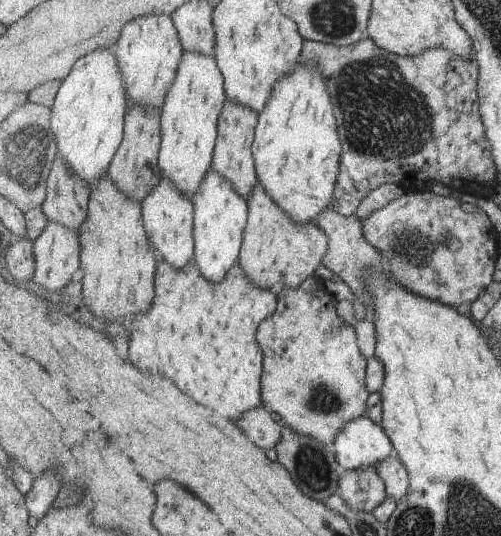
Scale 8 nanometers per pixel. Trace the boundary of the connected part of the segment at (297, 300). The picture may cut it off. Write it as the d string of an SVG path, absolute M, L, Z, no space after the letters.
M316 275L308 277L299 287L290 288L289 286L281 286L277 290L278 296L278 308L273 314L273 317L269 317L265 323L261 323L261 329L259 329L259 345L265 349L265 377L261 380L261 393L262 393L262 405L267 410L278 413L285 421L285 425L291 426L295 431L300 434L315 438L320 442L331 444L335 441L337 435L339 435L341 429L348 425L350 421L357 419L359 416L367 415L367 397L369 397L370 391L366 384L367 372L368 372L368 358L361 353L358 344L358 337L356 328L353 324L347 323L337 310L339 302L337 299L325 290L323 279L320 279Z

